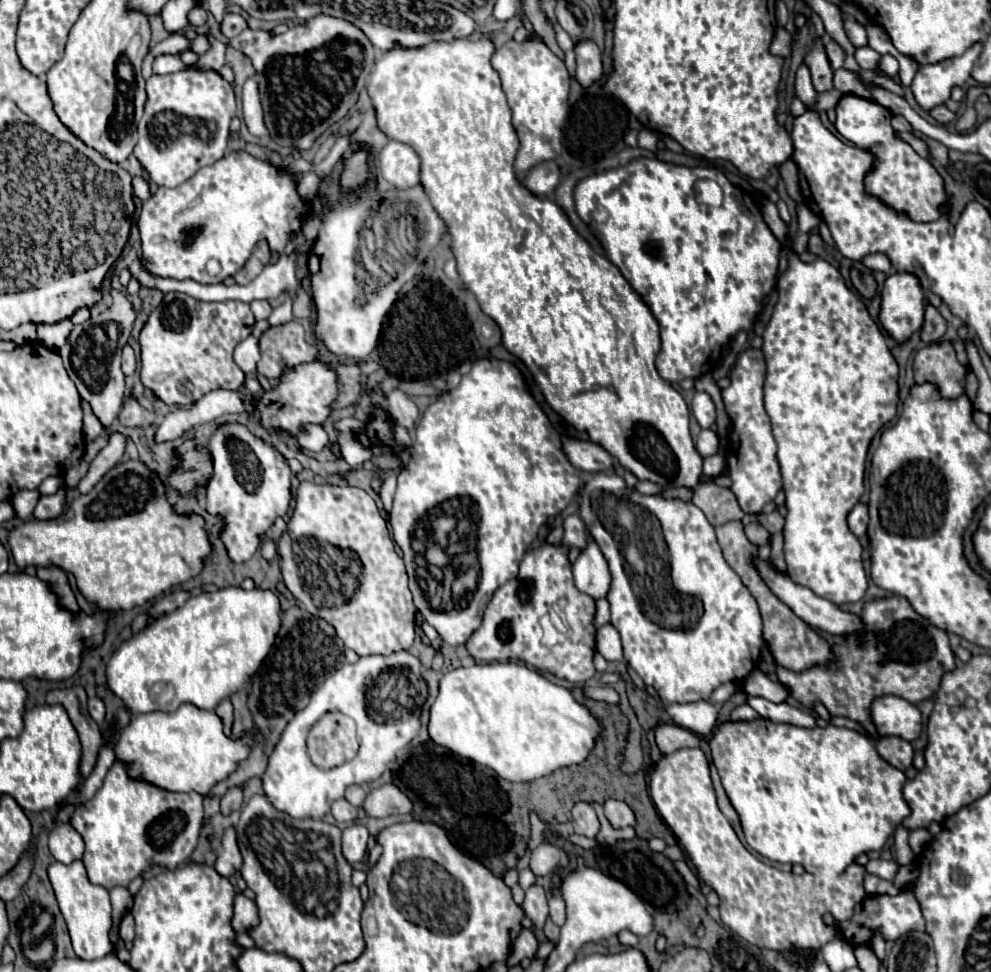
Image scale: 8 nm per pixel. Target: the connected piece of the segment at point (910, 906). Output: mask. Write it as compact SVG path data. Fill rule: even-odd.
M906 889L900 895L896 895L896 897L874 895L870 899L862 901L860 905L856 905L854 917L846 925L842 925L844 937L852 945L864 945L864 943L868 943L874 929L882 929L884 937L890 939L890 941L902 937L902 933L908 933L908 931L924 931L924 917L922 917L922 911L920 911L920 905L918 905L914 893L910 889Z

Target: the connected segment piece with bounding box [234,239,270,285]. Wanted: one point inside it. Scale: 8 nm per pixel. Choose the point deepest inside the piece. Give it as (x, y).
(260, 256)

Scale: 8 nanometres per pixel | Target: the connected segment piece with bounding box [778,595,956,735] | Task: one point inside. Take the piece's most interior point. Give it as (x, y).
(899, 659)

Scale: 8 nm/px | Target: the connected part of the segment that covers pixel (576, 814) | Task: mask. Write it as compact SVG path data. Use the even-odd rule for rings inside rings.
M576 803L572 809L572 823L578 835L594 839L600 833L600 821L588 803Z

